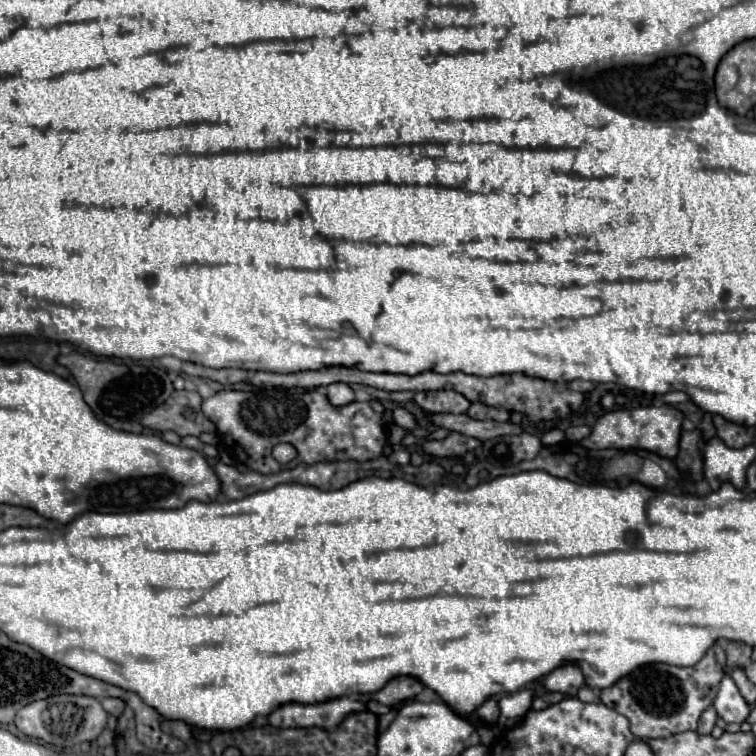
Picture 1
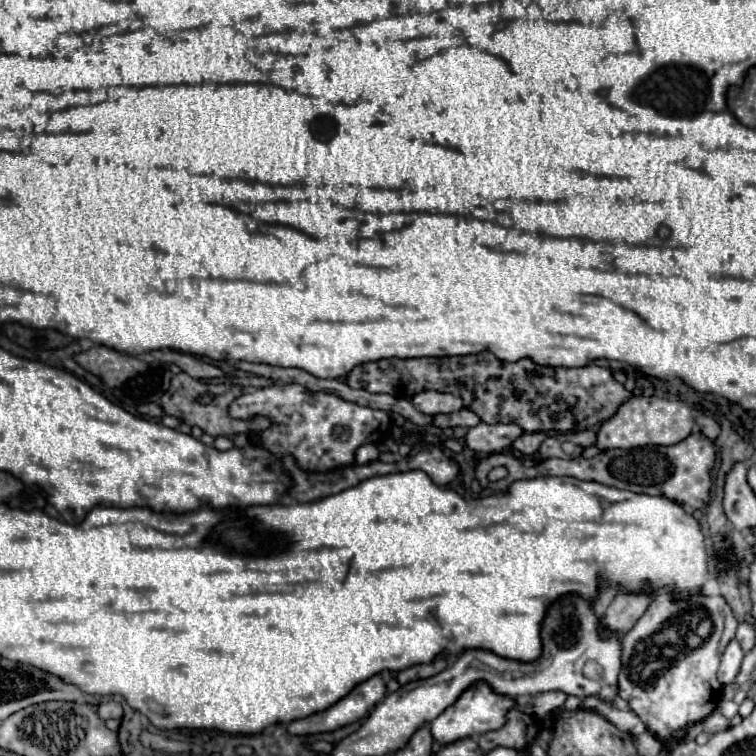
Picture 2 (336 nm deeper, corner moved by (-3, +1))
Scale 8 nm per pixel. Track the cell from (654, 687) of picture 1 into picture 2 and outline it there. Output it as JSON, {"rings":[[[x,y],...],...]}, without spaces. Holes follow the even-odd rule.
{"rings":[[[661,591],[651,599],[645,615],[621,641],[623,665],[619,673],[619,697],[625,699],[629,709],[641,717],[647,731],[657,735],[665,745],[671,745],[671,737],[679,729],[703,721],[719,705],[723,685],[717,681],[717,667],[739,626],[733,615],[728,615],[725,619],[727,613],[731,613],[731,609],[721,595],[699,595],[691,601],[673,601],[669,591]]]}

